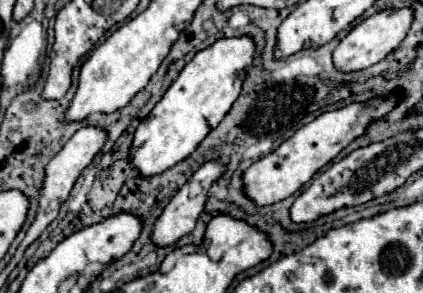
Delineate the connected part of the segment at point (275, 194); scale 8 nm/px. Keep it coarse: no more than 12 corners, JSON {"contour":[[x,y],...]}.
{"contour":[[398,97],[322,113],[242,173],[258,207],[294,195]]}

